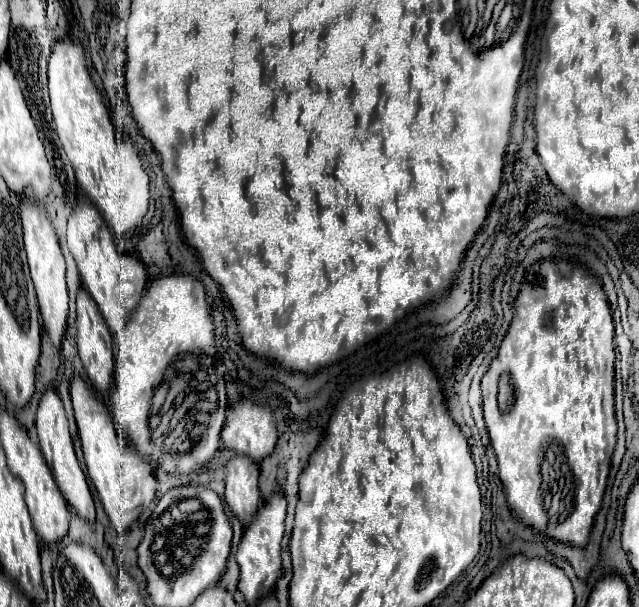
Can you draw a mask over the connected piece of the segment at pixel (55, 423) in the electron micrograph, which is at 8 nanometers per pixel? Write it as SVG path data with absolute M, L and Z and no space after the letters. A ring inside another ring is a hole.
M48 388L44 392L44 396L40 398L40 404L38 404L38 410L36 410L36 432L38 432L38 444L40 444L40 450L44 454L44 460L46 460L62 496L64 496L64 500L68 502L68 506L72 510L76 510L76 514L80 518L94 522L94 502L92 502L92 496L90 496L90 488L88 488L86 476L84 476L84 472L82 472L82 468L76 460L72 438L70 438L70 432L68 432L66 412L64 412L62 400L56 394L54 388Z

